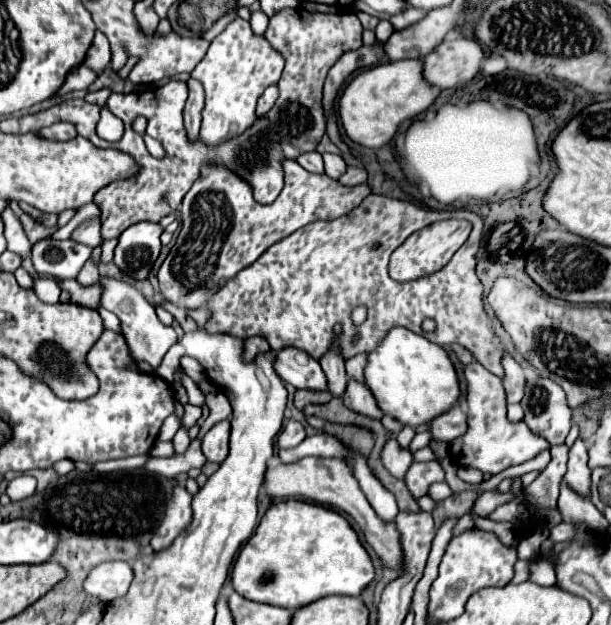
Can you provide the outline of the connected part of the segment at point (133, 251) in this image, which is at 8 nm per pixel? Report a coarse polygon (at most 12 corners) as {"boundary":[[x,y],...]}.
{"boundary":[[135,223],[119,235],[115,265],[147,279],[163,227]]}

